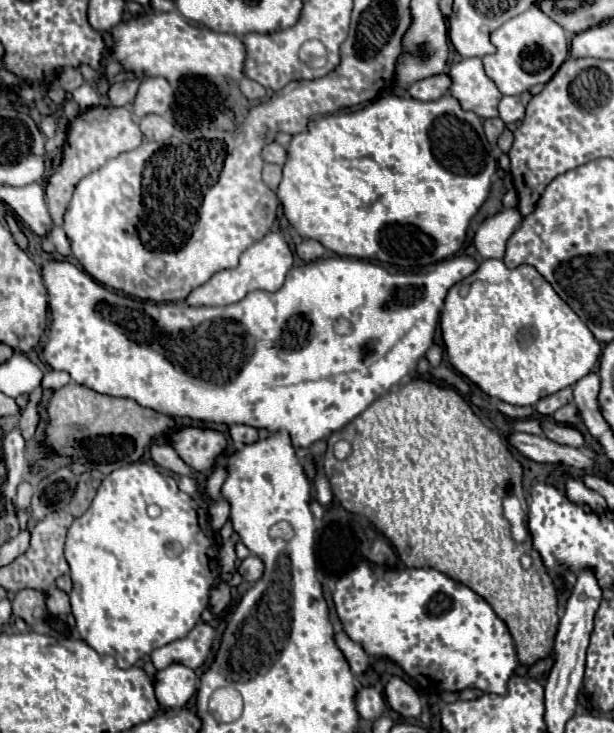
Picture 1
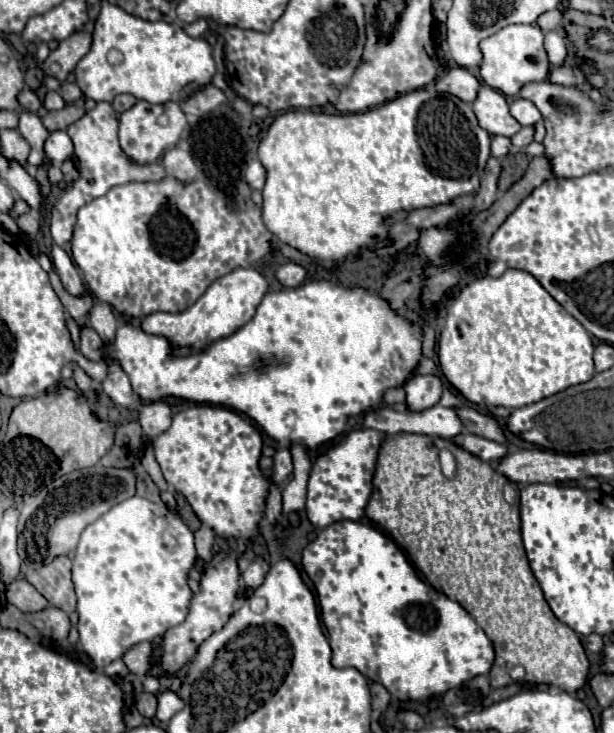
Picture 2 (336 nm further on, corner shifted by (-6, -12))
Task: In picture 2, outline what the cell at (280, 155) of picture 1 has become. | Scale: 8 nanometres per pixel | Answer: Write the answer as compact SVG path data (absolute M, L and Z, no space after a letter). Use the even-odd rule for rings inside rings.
M251 162L245 170L245 180L251 186L251 190L261 190L265 184L265 172L259 162Z

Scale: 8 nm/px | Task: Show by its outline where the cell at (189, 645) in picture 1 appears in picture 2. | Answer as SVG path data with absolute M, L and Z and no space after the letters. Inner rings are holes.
M139 642L123 654L123 662L129 668L129 672L137 676L145 676L145 672L149 670L149 656L151 656L151 644Z

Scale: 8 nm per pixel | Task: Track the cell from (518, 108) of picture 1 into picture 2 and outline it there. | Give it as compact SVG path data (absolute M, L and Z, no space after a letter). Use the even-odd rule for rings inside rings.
M515 98L511 102L511 116L521 124L521 126L533 126L541 120L541 112L537 106L525 98Z

